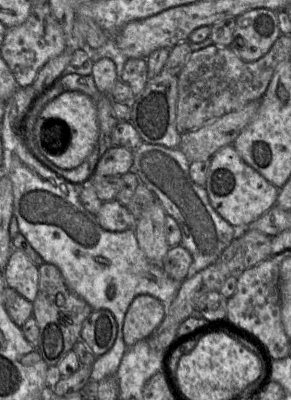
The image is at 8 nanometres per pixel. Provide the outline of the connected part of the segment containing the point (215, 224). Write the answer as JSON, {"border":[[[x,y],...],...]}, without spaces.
{"border":[[[142,143],[133,151],[133,166],[131,172],[135,173],[155,195],[165,210],[166,215],[173,217],[177,221],[182,234],[181,245],[191,253],[193,258],[190,266],[190,275],[194,275],[213,264],[237,237],[239,230],[221,217],[212,207],[205,187],[196,184],[191,179],[190,164],[191,162],[179,148],[170,149],[162,145]]]}

